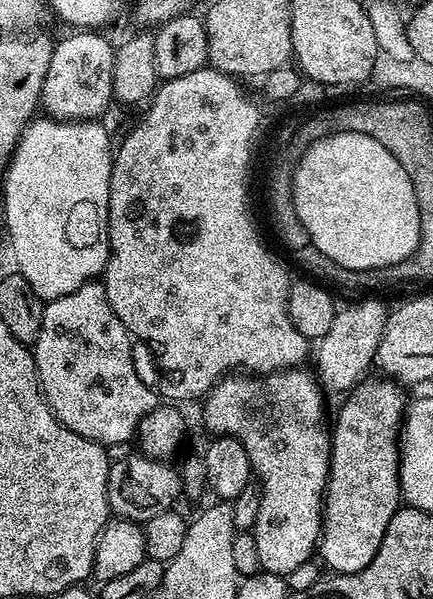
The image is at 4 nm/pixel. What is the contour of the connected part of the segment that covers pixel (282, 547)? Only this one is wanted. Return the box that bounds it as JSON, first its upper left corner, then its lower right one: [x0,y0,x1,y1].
[201,369,331,577]

